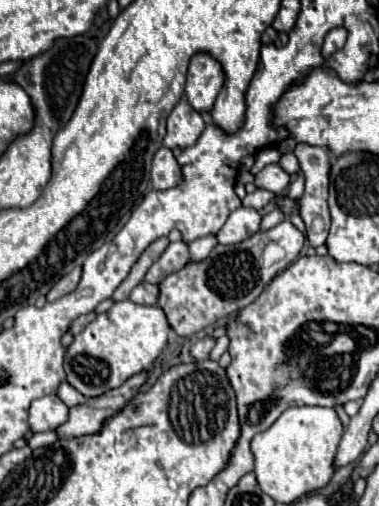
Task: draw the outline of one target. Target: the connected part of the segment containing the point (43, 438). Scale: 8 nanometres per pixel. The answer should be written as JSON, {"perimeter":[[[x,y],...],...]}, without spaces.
{"perimeter":[[[39,432],[39,434],[33,434],[33,438],[29,440],[29,446],[31,448],[45,448],[45,446],[51,446],[53,442],[57,442],[59,436],[57,432]]]}

